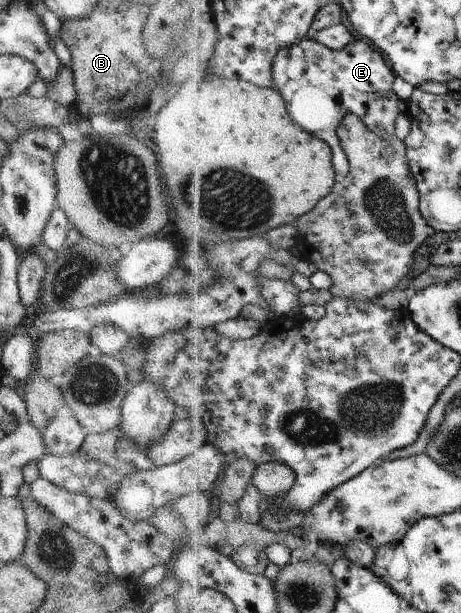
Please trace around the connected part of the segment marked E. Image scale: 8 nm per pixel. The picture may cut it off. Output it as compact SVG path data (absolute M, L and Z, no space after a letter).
M308 37L300 44L283 48L279 52L274 63L274 88L279 90L286 98L288 112L303 129L306 129L314 136L325 140L334 149L334 164L339 177L351 173L351 164L346 149L342 146L338 129L342 127L343 120L348 115L357 114L364 122L379 136L395 135L395 122L401 114L401 100L393 88L396 73L394 69L383 61L384 55L381 51L375 50L369 42L363 40L354 41L344 50L333 51L325 44L318 42L316 38Z

